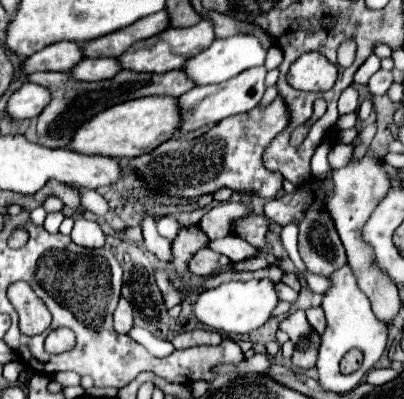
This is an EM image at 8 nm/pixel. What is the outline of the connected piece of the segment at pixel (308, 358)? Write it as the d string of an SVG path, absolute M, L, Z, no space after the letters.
M295 311L281 321L281 331L289 333L289 339L295 343L293 353L293 367L297 369L311 369L315 367L317 349L319 349L319 335L311 329L305 319L305 311Z

